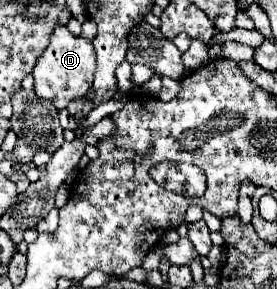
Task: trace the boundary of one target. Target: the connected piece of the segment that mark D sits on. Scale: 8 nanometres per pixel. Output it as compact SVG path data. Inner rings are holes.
M58 26L33 69L35 93L37 97L51 101L57 109L65 109L73 99L85 97L85 93L93 85L95 70L96 56L92 41L85 37L75 37L73 33L69 33L67 26Z

